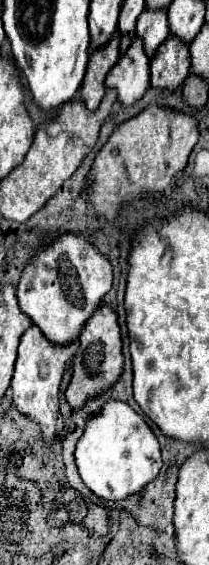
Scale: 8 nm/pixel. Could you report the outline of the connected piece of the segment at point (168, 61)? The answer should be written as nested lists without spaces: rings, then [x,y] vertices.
[[[173,35],[165,39],[163,45],[157,47],[151,59],[151,85],[175,89],[183,85],[185,77],[191,69],[191,55],[189,47],[181,47]]]

